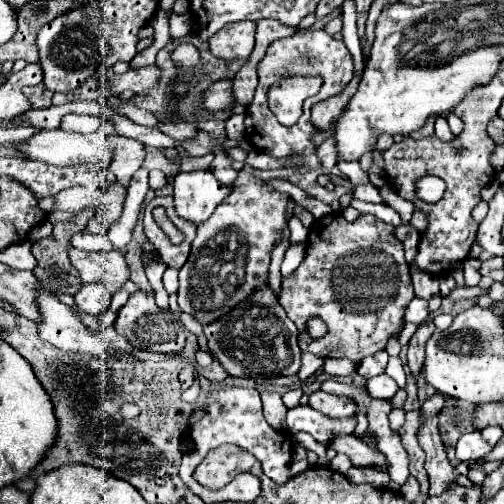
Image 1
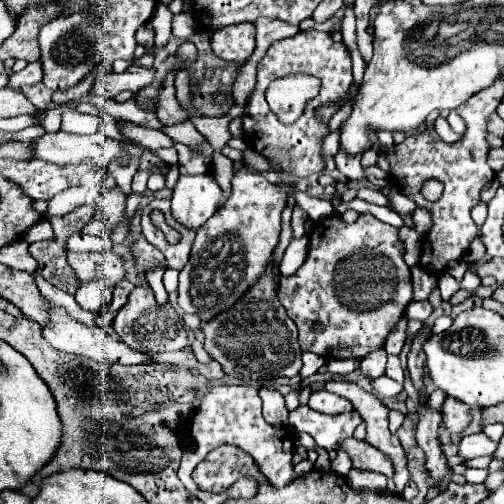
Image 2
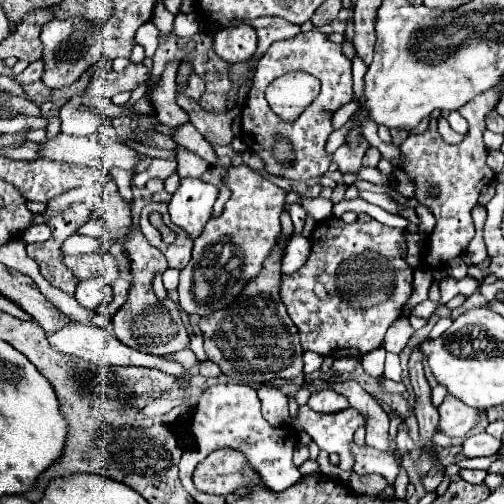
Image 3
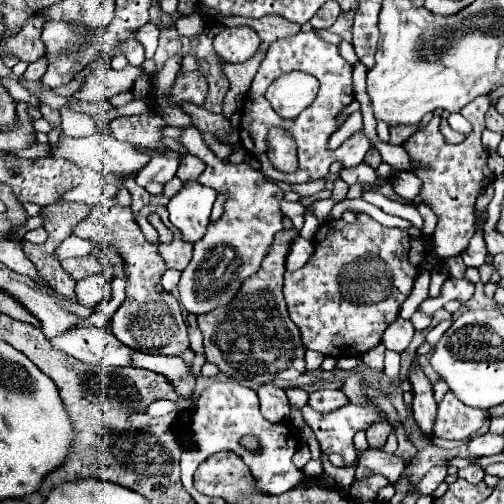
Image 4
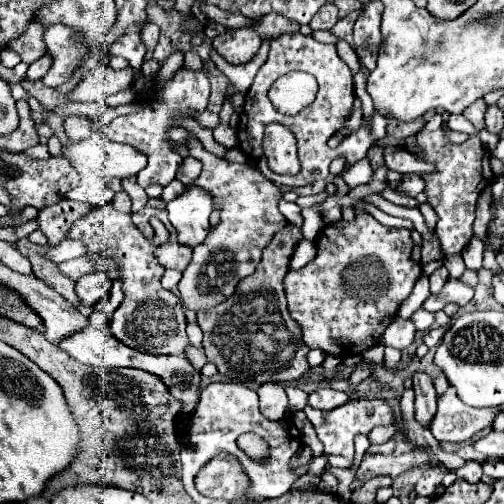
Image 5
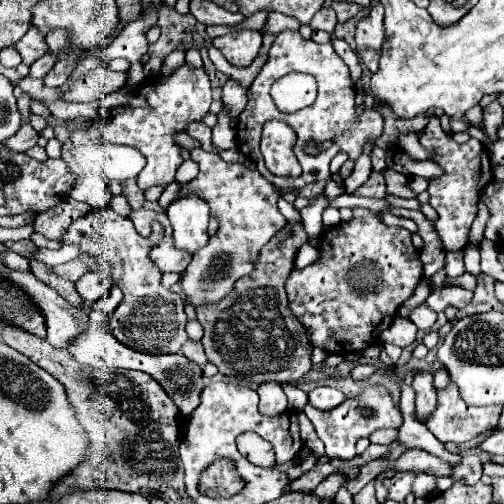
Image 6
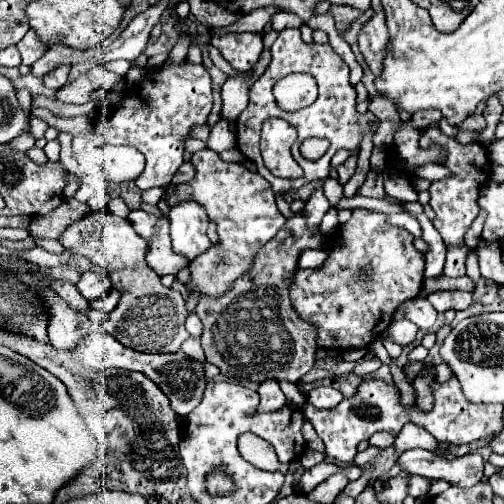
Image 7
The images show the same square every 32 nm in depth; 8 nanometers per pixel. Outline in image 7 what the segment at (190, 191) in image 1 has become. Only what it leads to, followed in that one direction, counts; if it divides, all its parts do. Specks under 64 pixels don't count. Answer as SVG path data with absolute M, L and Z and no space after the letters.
M184 200L170 208L170 236L174 252L180 252L194 260L210 246L206 236L208 214L196 200Z

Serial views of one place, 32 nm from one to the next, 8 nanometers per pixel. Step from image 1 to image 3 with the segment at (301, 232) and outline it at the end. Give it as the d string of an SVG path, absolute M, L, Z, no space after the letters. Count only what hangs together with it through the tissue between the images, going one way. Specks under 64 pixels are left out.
M284 204L284 210L288 211L290 214L292 222L294 222L294 234L300 236L304 228L306 220L306 211L300 204Z

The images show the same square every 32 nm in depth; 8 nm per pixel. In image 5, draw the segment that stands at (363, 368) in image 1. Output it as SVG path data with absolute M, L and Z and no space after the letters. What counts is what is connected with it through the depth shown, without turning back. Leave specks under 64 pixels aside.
M378 342L376 346L368 348L364 354L362 354L362 360L370 366L382 366L384 364L384 346Z

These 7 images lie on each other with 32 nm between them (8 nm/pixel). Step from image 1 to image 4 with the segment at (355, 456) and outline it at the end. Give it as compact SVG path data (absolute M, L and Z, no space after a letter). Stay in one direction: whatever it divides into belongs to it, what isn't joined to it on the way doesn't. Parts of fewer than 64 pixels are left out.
M366 448L358 452L358 464L356 464L358 478L370 474L382 474L384 478L390 480L390 484L394 484L402 472L404 472L404 458L400 456L386 454L384 450L376 450L376 448Z

